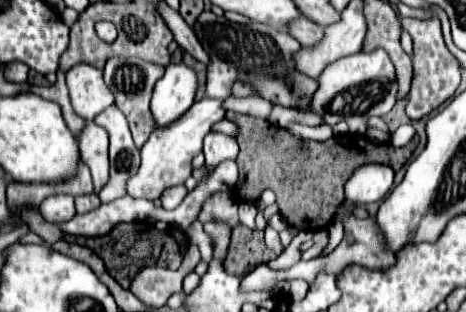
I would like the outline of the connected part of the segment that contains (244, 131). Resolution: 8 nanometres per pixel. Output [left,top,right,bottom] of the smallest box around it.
[234,113,418,231]

